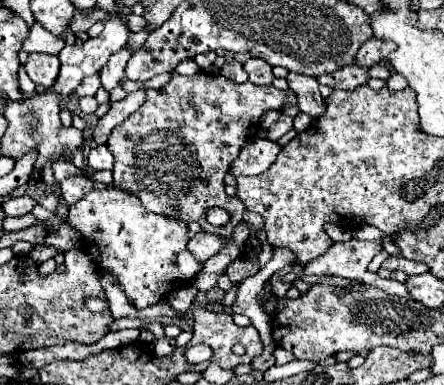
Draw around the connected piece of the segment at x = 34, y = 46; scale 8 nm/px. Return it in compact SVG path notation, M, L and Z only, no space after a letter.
M38 22L30 28L28 38L24 40L26 52L46 52L46 54L58 54L64 48L62 36L52 36L48 30L44 30Z

